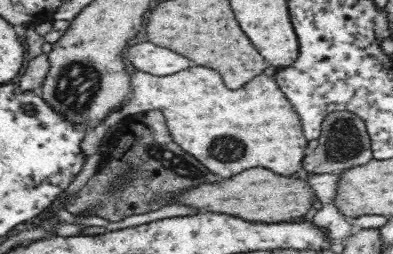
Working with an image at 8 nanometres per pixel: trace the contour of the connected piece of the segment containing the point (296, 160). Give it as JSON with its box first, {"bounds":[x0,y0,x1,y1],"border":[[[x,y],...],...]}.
{"bounds":[80,66,307,178],"border":[[[192,66],[192,68],[180,70],[180,74],[166,76],[154,76],[135,70],[129,85],[128,98],[116,110],[108,112],[108,116],[102,122],[98,122],[94,128],[89,128],[80,144],[84,156],[90,157],[97,154],[107,131],[121,123],[123,118],[138,114],[138,112],[156,110],[164,115],[172,142],[182,148],[184,152],[198,158],[198,162],[202,162],[210,172],[220,174],[224,178],[238,174],[246,168],[254,168],[254,166],[268,168],[274,174],[282,174],[282,176],[296,174],[302,168],[304,150],[307,150],[307,140],[303,135],[302,124],[296,111],[288,99],[284,98],[285,95],[272,77],[268,78],[268,76],[260,74],[260,76],[252,78],[246,86],[242,86],[238,90],[228,90],[222,84],[222,78],[218,72],[208,70],[204,66]]]}

